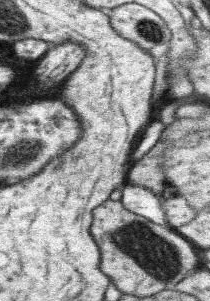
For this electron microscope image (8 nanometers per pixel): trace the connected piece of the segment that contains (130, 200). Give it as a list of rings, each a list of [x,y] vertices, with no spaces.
[[[124,183],[121,190],[121,203],[127,211],[146,217],[156,225],[169,226],[164,215],[164,208],[162,208],[163,197],[155,196],[148,188],[130,187],[128,183]]]

